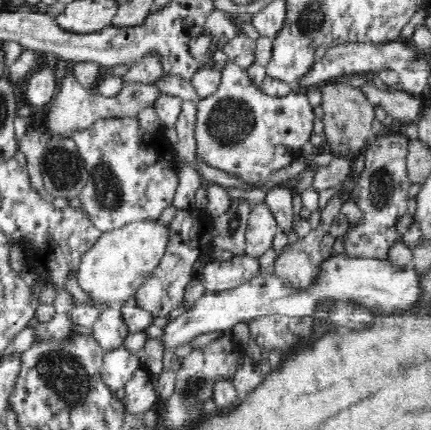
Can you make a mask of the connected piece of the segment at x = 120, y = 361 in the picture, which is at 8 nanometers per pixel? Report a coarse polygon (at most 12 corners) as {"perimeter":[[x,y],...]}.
{"perimeter":[[122,347],[103,355],[99,372],[110,391],[124,388],[139,368]]}

